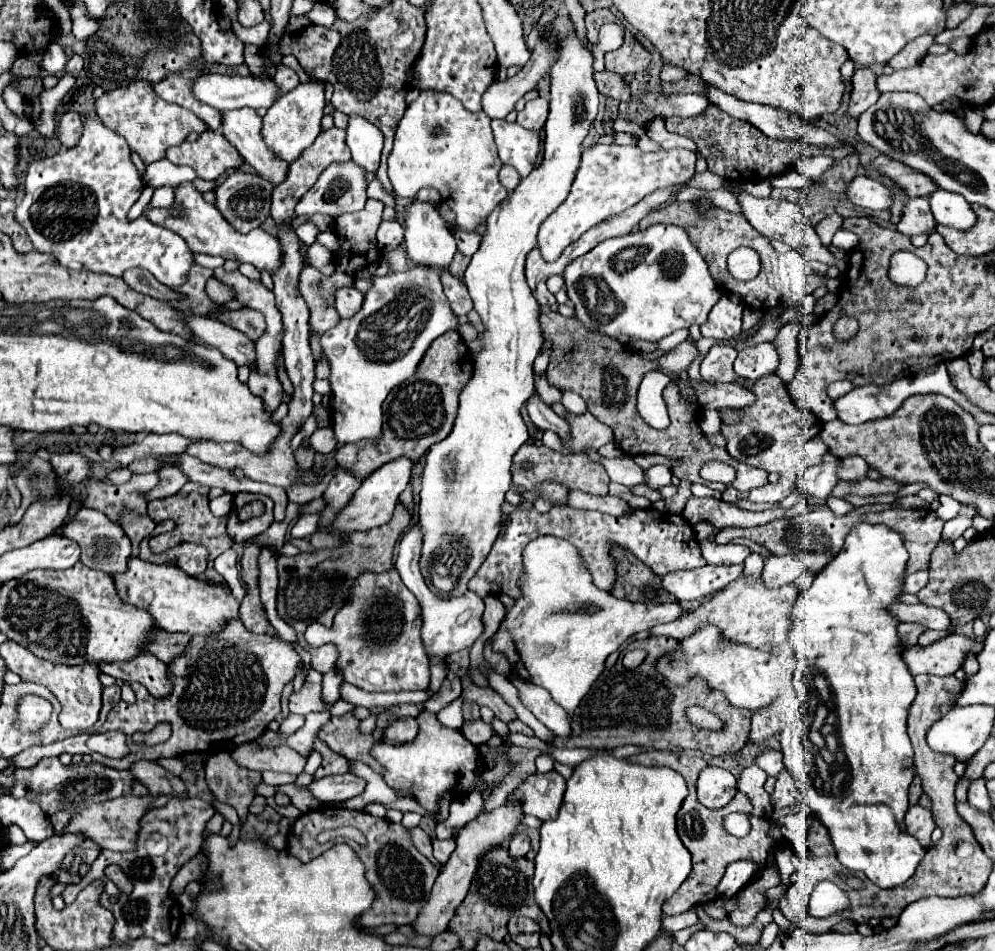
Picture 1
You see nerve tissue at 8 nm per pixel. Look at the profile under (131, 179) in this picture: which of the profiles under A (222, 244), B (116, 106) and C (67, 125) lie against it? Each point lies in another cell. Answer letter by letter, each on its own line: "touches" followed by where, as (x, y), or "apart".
A: touches (170, 230)
B: touches (115, 132)
C: touches (80, 137)

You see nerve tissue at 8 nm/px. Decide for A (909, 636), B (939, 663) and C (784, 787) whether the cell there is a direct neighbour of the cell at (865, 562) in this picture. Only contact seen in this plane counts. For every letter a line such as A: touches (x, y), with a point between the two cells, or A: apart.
A: touches (897, 634)
B: touches (904, 662)
C: touches (788, 772)

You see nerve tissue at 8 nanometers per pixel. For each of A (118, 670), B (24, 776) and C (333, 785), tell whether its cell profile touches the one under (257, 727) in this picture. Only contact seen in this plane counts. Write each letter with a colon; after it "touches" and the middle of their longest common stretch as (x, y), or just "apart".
A: touches (150, 692)
B: touches (38, 762)
C: apart

